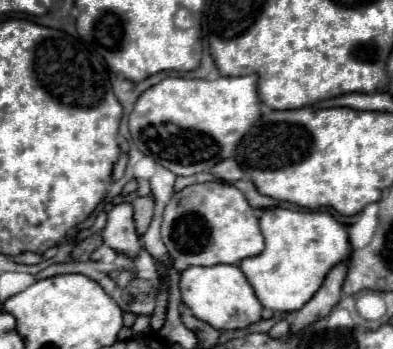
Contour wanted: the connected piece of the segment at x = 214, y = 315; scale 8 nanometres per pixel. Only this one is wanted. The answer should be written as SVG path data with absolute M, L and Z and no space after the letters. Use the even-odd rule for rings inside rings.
M214 264L214 266L188 266L180 272L180 296L198 320L208 322L218 330L246 328L260 320L262 304L258 302L252 286L244 278L242 270L234 264Z

